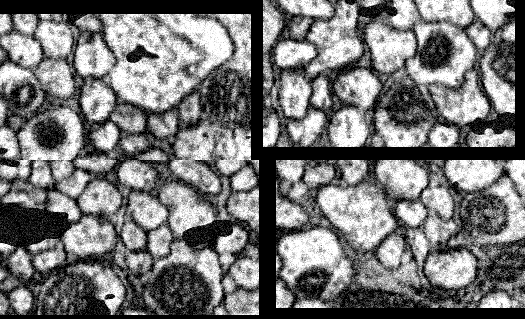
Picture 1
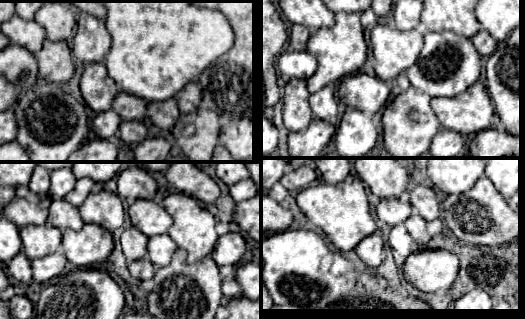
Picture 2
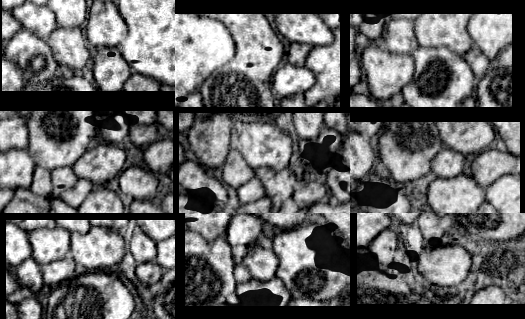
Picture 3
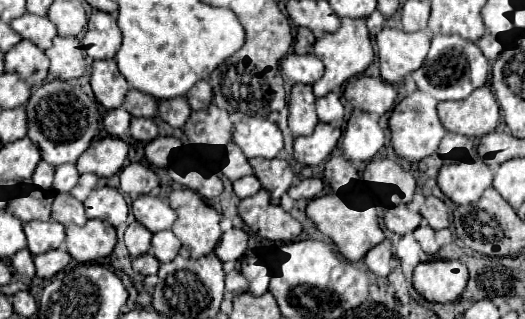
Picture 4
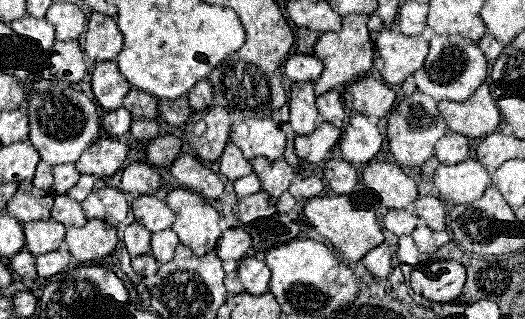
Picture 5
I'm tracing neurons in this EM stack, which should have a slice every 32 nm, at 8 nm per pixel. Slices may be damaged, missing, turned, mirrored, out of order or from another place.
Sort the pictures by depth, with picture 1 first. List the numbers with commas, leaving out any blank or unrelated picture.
1, 3, 5, 2, 4

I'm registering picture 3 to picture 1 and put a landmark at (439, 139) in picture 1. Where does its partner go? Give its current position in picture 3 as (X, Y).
(443, 167)

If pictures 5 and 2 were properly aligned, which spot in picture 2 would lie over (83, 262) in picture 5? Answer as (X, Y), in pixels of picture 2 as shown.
(79, 266)

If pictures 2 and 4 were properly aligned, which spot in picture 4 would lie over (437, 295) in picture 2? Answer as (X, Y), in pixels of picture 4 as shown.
(445, 305)

